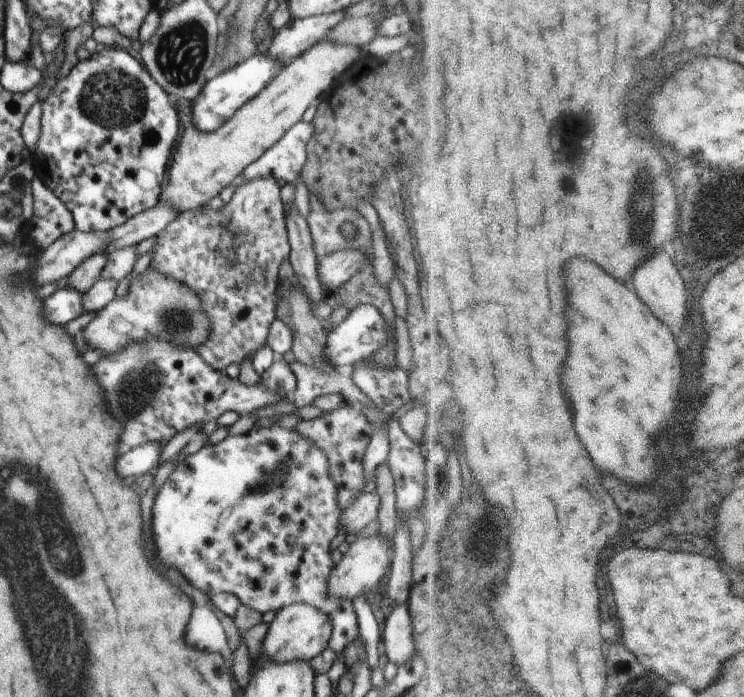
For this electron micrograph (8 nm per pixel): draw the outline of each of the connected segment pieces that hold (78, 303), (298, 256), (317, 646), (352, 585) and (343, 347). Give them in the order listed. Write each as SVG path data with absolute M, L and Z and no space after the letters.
M66 286L44 300L44 316L50 324L66 324L83 314L81 294Z
M294 205L285 210L285 225L291 246L291 268L309 300L318 306L322 298L322 286L317 273L318 258L313 247L313 238L306 220Z
M294 603L275 613L274 620L269 624L261 652L272 663L284 664L293 660L309 661L324 652L329 646L331 624L326 613L308 603Z
M380 534L368 538L360 538L352 543L343 558L335 565L328 577L327 595L332 599L352 602L356 596L362 596L377 586L388 572L394 558L392 543L387 543Z
M360 305L349 312L346 320L327 334L323 346L323 357L334 369L342 368L346 364L356 365L365 362L380 348L383 347L392 335L387 330L387 324L382 313L372 305Z

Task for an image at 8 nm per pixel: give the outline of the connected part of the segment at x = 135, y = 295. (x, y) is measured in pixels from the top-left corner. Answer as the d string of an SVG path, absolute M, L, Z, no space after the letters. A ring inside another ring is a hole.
M148 267L145 272L133 279L128 296L114 299L109 302L98 314L88 323L83 330L84 348L86 350L102 350L102 352L118 352L132 341L149 339L155 335L165 335L172 343L179 347L192 347L202 344L207 339L210 321L202 310L199 296L185 284L179 283L173 278L161 275L156 269Z

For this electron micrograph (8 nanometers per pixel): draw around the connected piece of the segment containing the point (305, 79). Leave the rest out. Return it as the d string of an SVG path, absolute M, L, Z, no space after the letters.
M320 40L282 67L252 100L241 106L218 130L202 134L188 126L182 134L180 146L171 156L159 202L182 214L204 207L214 196L227 194L234 178L300 121L312 100L318 99L330 88L334 80L338 80L347 68L361 59L362 54L359 47Z

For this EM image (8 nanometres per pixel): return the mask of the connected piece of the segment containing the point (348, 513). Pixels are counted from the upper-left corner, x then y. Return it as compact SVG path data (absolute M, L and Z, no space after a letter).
M377 492L362 493L358 498L344 510L341 510L341 519L339 522L340 529L344 529L348 534L359 535L361 530L370 524L372 520L377 518L377 514L381 505L381 498Z

